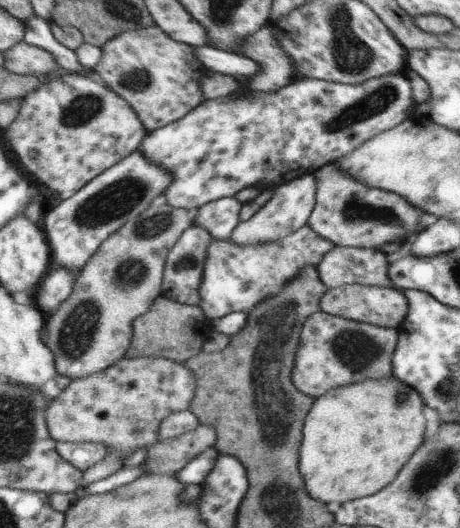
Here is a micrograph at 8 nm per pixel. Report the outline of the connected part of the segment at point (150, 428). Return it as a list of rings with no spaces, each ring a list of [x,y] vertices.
[[[124,356],[115,365],[110,365],[108,369],[101,370],[100,373],[71,381],[64,392],[50,402],[45,410],[45,418],[55,444],[65,442],[105,445],[108,450],[107,455],[100,462],[83,472],[84,484],[92,484],[108,478],[117,470],[124,468],[125,461],[138,449],[150,448],[160,440],[159,429],[165,418],[168,418],[171,414],[189,409],[193,398],[196,396],[198,379],[198,376],[192,370],[192,366],[188,363],[167,358]]]

